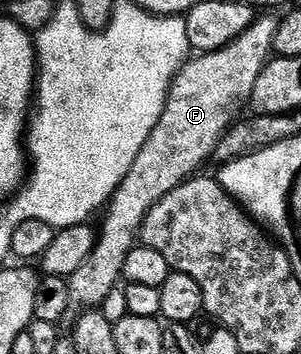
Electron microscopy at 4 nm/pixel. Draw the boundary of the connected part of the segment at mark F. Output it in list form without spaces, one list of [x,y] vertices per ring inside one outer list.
[[[258,16],[252,27],[226,49],[194,56],[173,76],[163,115],[147,143],[143,143],[143,151],[135,155],[131,171],[127,171],[123,183],[119,183],[110,197],[104,210],[105,222],[101,229],[99,225],[97,242],[87,263],[67,278],[74,306],[82,305],[80,308],[85,311],[96,310],[107,295],[118,288],[123,263],[138,244],[141,225],[151,207],[171,195],[175,187],[190,180],[200,170],[197,168],[216,154],[217,145],[224,139],[226,131],[242,116],[241,108],[252,102],[255,79],[259,79],[271,60],[277,21],[269,17],[272,16]]]

